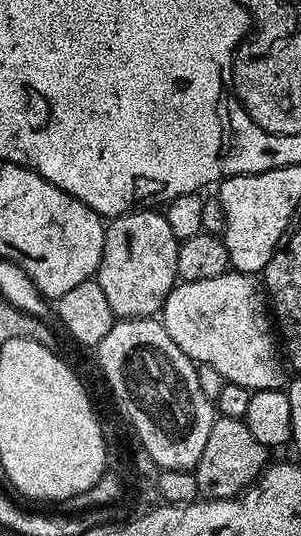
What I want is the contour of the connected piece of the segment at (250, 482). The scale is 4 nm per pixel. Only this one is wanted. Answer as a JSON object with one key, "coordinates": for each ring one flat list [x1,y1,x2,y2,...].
{"coordinates":[[214,418,207,445,203,445,203,457,199,457,195,474,201,495,205,499,231,499,247,487,254,486,263,468,270,462,270,448,251,437,251,429,240,419]]}

